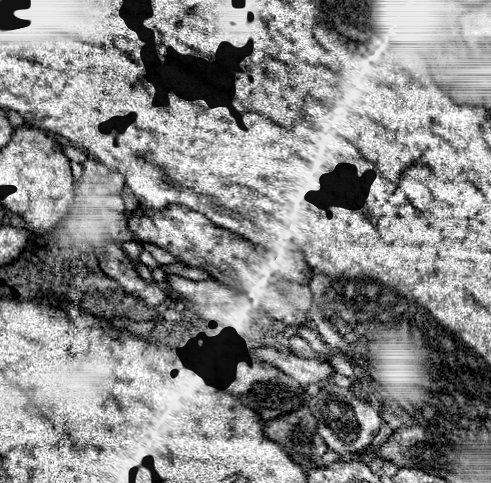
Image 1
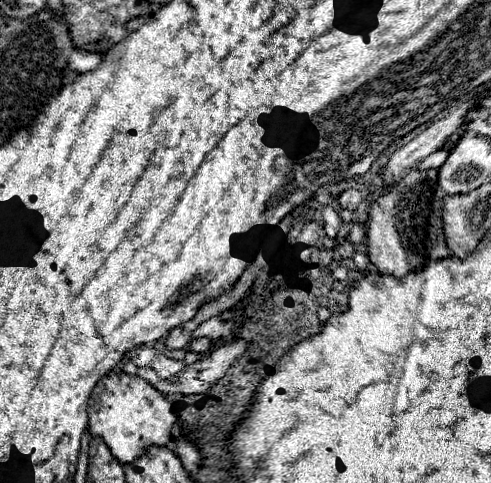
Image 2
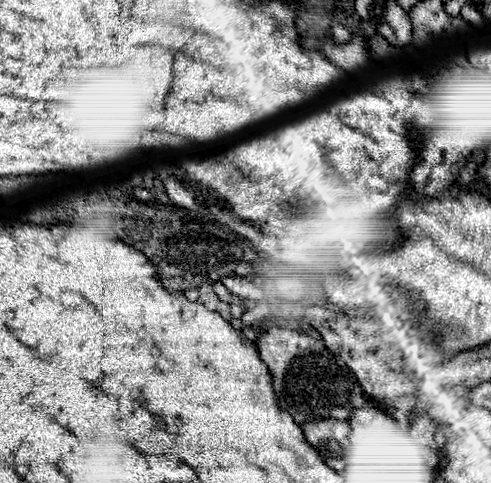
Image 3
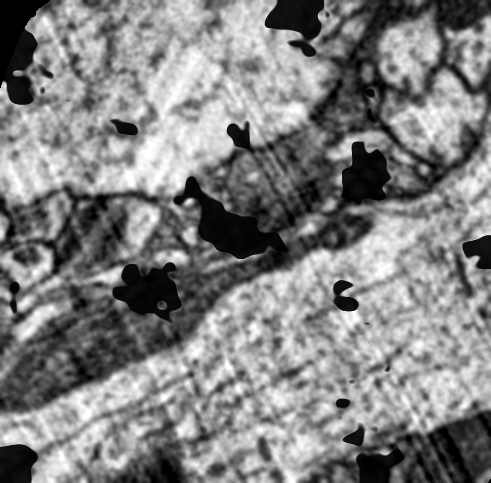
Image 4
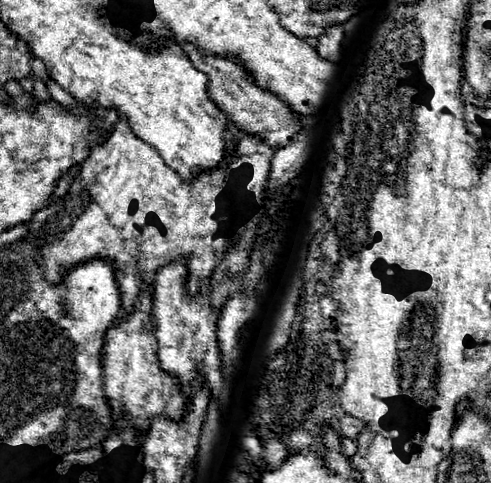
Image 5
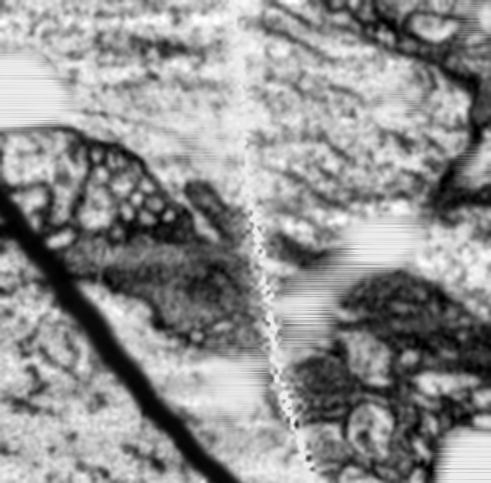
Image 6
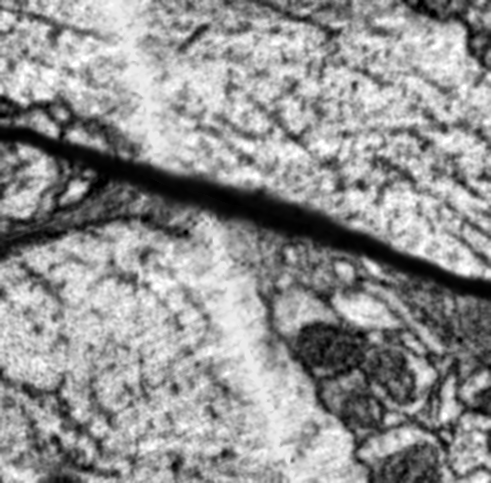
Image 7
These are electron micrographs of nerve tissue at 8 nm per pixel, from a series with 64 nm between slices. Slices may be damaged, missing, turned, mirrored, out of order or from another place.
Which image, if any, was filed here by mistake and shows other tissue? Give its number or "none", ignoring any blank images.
5

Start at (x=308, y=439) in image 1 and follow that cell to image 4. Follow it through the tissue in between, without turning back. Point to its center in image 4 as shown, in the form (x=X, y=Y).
(x=46, y=220)

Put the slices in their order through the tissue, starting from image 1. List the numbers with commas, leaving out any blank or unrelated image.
1, 7, 2, 4, 6, 3

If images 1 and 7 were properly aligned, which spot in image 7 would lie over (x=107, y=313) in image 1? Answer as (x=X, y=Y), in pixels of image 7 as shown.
(x=169, y=238)

